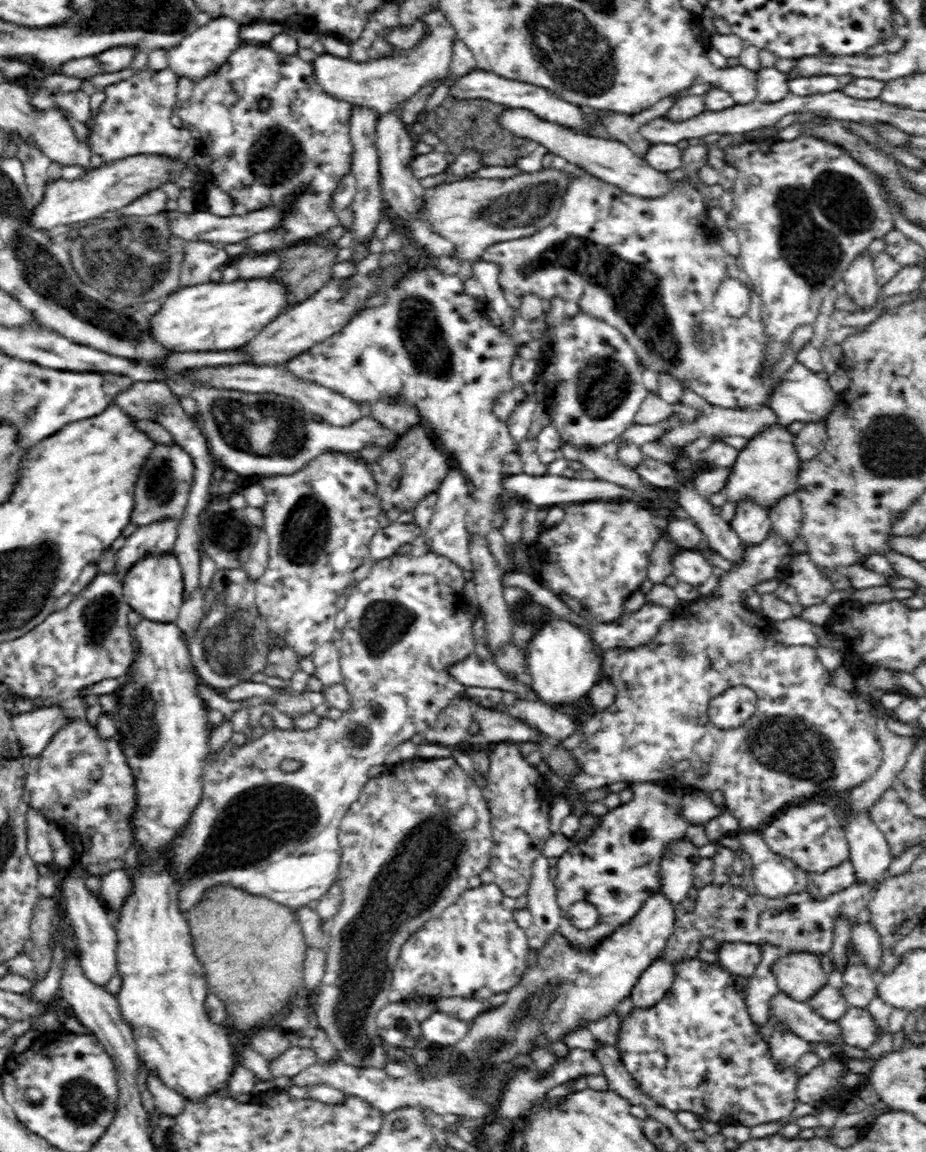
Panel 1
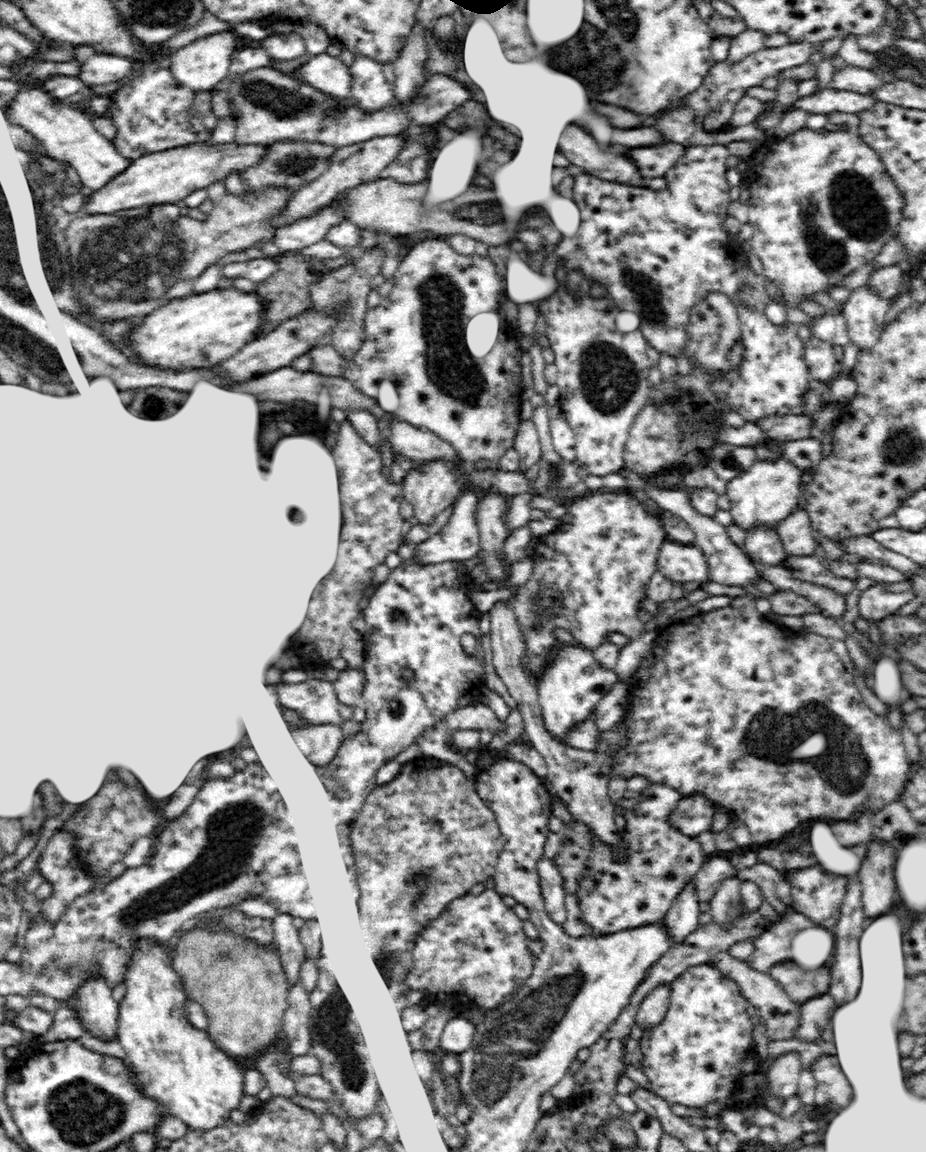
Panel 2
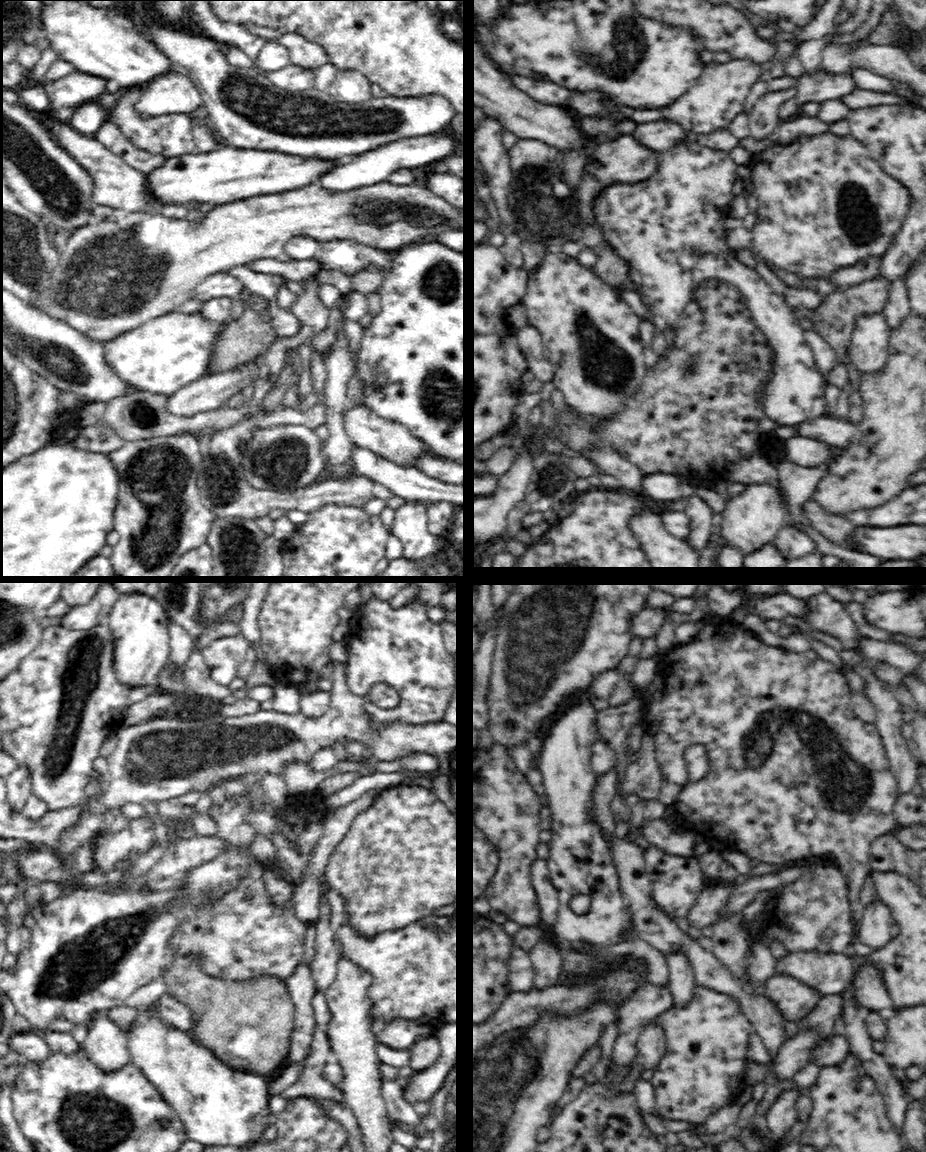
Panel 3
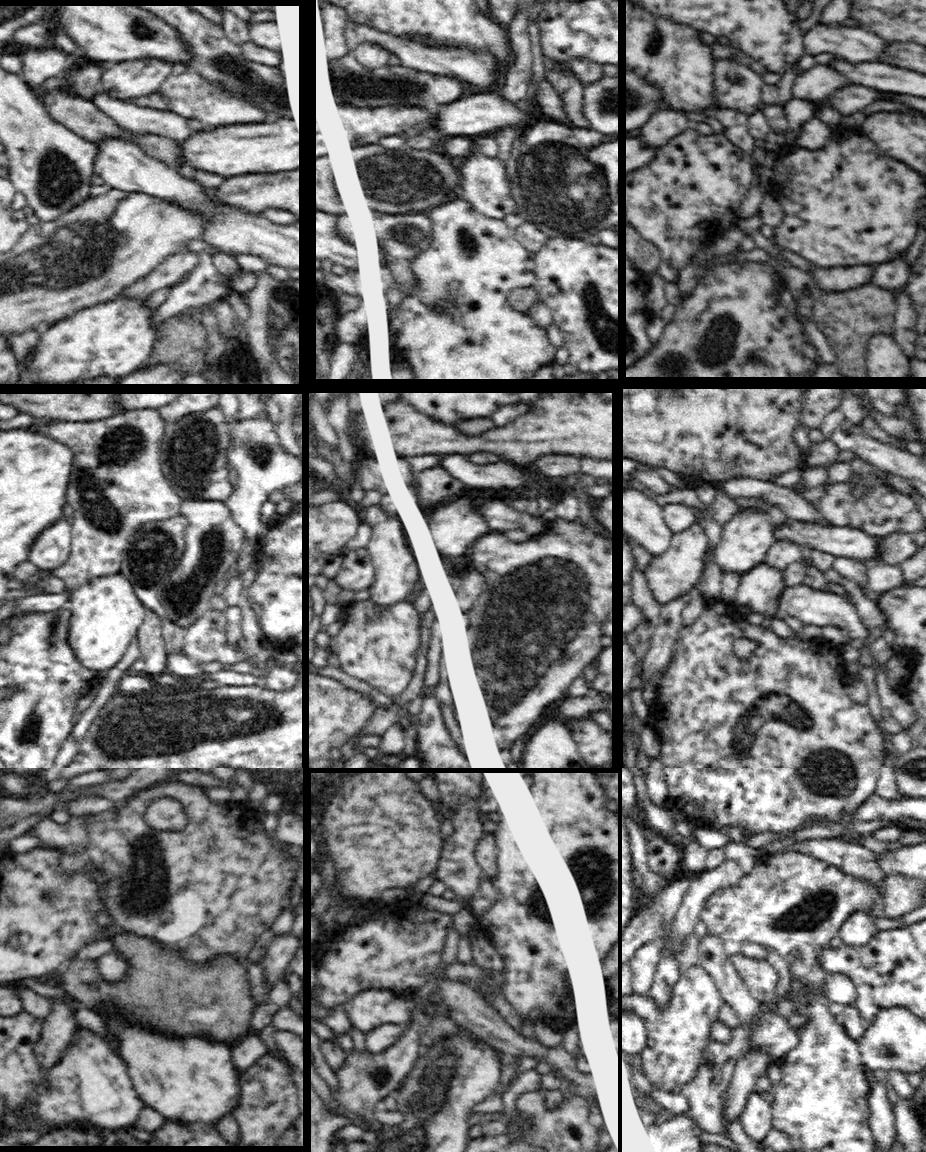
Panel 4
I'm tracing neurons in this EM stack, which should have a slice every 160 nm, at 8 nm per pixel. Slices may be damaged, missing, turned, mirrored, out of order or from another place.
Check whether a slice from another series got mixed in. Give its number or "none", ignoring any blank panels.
none

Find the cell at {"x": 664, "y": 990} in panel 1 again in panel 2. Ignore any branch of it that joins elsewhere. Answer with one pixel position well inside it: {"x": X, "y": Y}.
{"x": 651, "y": 1013}

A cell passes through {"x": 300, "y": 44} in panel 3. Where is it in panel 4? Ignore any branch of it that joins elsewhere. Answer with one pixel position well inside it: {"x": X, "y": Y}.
{"x": 334, "y": 45}

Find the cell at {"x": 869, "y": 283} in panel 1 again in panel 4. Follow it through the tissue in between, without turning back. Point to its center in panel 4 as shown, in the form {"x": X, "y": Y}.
{"x": 888, "y": 365}

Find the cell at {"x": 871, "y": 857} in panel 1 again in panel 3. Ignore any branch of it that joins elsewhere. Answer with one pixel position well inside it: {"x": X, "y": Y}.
{"x": 876, "y": 930}

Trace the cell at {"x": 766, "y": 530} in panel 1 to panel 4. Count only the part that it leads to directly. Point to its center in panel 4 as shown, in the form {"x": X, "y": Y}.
{"x": 759, "y": 589}

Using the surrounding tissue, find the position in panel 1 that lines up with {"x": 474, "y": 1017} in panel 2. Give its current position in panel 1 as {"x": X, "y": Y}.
{"x": 460, "y": 1024}

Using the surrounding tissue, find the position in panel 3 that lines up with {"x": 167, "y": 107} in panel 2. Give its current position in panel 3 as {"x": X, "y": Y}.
{"x": 158, "y": 113}

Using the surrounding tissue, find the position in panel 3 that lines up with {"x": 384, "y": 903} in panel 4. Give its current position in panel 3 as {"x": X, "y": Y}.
{"x": 414, "y": 930}

